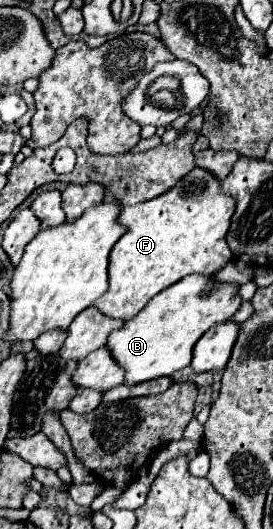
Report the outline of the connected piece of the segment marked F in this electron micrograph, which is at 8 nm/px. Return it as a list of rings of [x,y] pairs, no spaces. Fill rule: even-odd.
[[[195,166],[191,174],[177,180],[177,184],[161,194],[159,198],[151,198],[147,202],[125,206],[121,212],[121,224],[127,226],[125,236],[113,246],[109,256],[109,290],[95,302],[95,306],[111,318],[131,320],[157,292],[169,288],[179,282],[187,274],[215,274],[219,272],[231,258],[231,250],[227,246],[227,230],[231,226],[231,216],[235,214],[235,198],[221,190],[221,180],[213,176],[209,170]]]

